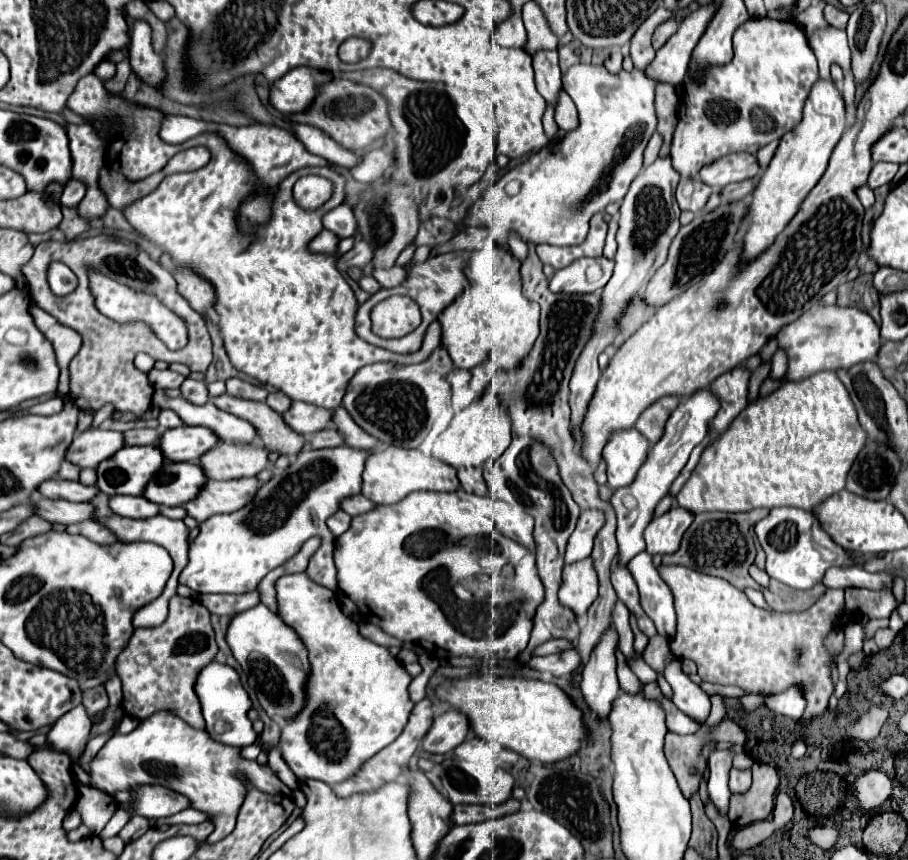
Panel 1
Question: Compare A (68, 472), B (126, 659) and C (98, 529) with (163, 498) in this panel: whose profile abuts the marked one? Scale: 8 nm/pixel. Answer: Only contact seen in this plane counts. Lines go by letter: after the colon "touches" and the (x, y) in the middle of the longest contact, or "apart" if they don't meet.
A: apart
B: apart
C: apart

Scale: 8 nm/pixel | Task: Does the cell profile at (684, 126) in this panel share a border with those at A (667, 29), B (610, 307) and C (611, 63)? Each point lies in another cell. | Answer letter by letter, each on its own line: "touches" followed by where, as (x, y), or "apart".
A: apart
B: touches (673, 166)
C: apart

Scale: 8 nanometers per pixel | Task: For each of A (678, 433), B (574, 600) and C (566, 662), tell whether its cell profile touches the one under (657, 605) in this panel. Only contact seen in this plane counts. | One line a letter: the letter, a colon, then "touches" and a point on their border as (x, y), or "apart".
A: touches (633, 557)
B: apart
C: apart

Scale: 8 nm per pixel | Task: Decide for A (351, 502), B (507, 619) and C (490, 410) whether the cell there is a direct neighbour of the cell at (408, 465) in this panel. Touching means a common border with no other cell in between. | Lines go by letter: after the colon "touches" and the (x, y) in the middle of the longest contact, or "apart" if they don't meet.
A: touches (368, 498)
B: touches (415, 491)
C: touches (444, 462)

